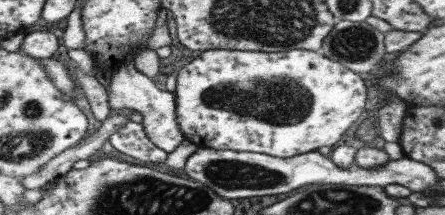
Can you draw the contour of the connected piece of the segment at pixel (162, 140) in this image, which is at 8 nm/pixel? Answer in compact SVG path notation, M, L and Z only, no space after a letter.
M132 57L124 59L129 59L129 62L122 63L119 67L115 68L115 72L110 74L108 89L105 90L107 101L111 108L110 114L118 113L124 108L129 108L140 113L140 116L143 118L140 123L144 129L146 138L154 146L160 148L160 150L167 153L172 152L176 146L182 144L183 140L182 133L176 124L173 94L158 90L150 78L139 73L134 68Z

